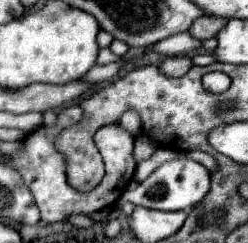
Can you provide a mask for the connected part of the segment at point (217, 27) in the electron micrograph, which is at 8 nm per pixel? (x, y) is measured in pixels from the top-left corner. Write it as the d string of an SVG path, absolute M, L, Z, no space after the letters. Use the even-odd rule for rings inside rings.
M202 16L202 18L198 18L198 20L192 24L192 28L190 28L188 32L190 32L194 38L198 38L198 40L206 40L206 38L216 36L226 22L228 22L228 20L218 18L218 16Z

